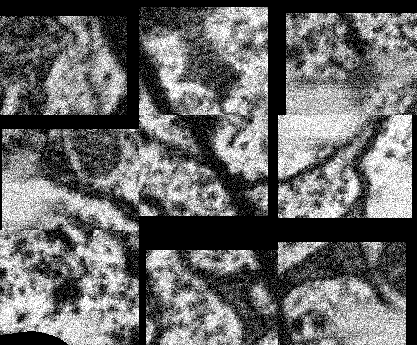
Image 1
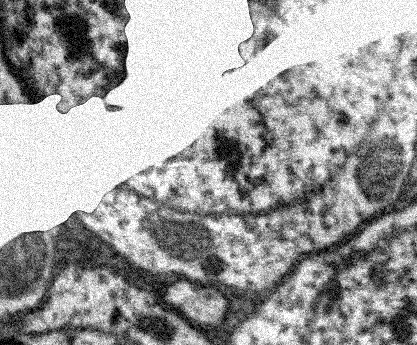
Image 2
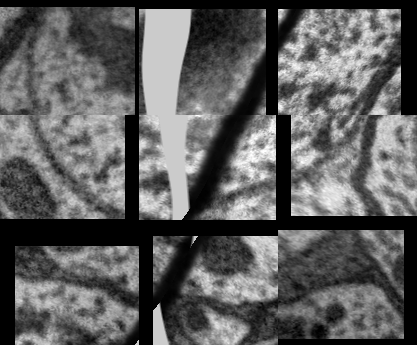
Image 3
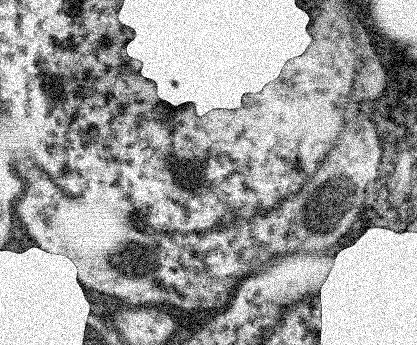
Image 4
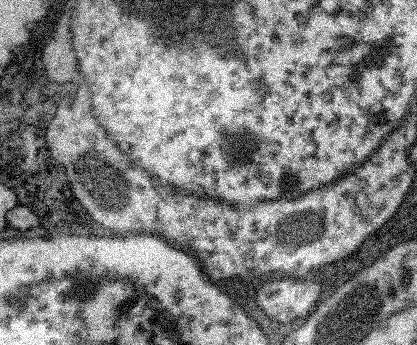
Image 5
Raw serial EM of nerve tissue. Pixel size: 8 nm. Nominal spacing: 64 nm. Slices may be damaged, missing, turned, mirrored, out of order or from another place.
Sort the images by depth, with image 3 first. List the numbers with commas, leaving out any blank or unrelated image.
3, 5, 4, 1, 2

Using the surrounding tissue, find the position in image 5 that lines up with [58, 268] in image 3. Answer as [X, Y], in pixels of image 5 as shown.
[105, 228]

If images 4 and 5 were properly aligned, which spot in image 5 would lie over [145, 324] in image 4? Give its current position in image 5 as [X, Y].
[291, 295]

